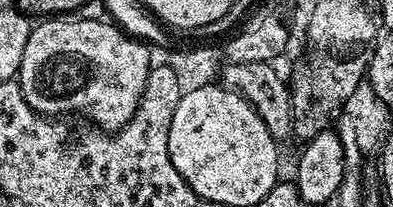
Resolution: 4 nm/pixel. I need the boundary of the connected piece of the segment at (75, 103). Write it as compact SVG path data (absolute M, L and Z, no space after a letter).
M47 18L44 24L36 23L32 27L29 42L25 42L25 58L21 58L19 67L19 89L34 112L52 118L67 118L70 112L80 112L91 119L92 125L114 134L131 121L141 102L147 76L153 67L152 49L143 40L128 35L106 19L75 19L79 18Z

